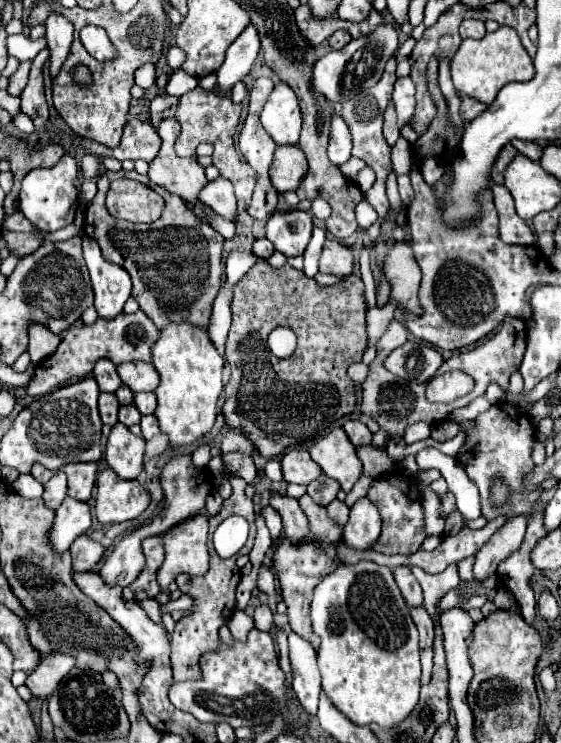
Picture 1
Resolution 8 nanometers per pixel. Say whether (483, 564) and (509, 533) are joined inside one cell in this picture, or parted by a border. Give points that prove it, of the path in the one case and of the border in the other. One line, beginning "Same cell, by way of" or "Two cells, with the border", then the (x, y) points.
Same cell, by way of (496, 550)

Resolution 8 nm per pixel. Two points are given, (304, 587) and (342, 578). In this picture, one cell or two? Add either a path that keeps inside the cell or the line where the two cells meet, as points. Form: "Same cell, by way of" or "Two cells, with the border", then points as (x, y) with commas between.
Two cells, with the border (317, 651), (320, 649), (321, 638), (314, 632), (310, 616), (314, 590), (328, 574), (337, 570), (341, 563)

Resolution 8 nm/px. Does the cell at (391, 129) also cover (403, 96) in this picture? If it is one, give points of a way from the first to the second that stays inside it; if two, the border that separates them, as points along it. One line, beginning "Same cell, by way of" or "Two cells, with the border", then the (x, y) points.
Two cells, with the border (391, 99), (395, 104), (398, 126), (401, 127)

